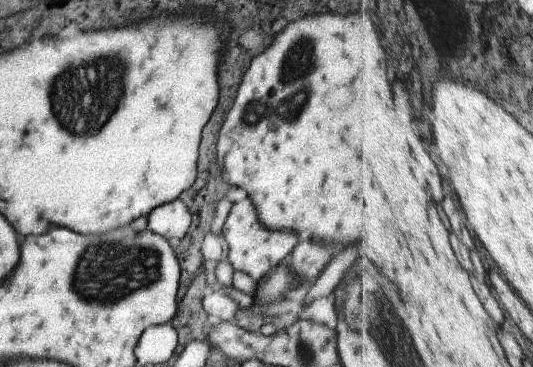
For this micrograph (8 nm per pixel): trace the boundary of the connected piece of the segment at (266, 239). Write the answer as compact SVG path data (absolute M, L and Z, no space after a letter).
M249 196L240 202L232 204L222 227L223 238L227 242L229 248L228 258L234 270L249 274L253 280L261 280L273 268L277 268L283 262L283 258L287 258L293 252L297 240L295 240L293 232L289 232L289 234L283 232L281 234L281 232L277 232L273 228L267 228L259 220L259 216L255 216L255 208L251 204L251 198L249 200L247 198Z

